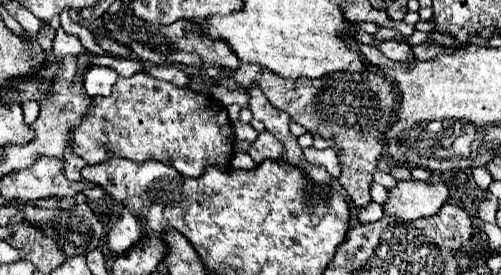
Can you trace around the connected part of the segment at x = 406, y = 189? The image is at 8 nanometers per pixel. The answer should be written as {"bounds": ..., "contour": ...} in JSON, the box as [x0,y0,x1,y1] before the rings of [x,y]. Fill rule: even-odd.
{"bounds":[384,181,456,221],"contour":[[[398,181],[394,189],[390,189],[390,201],[384,205],[388,215],[398,215],[406,221],[432,217],[440,211],[446,199],[452,195],[456,187],[446,183],[422,183],[422,181]]]}

